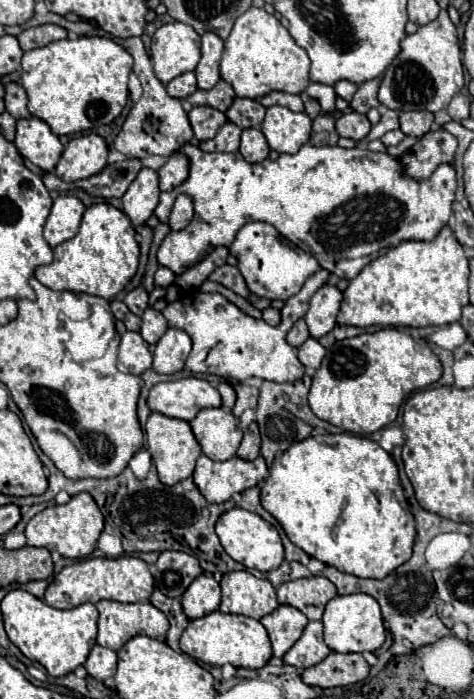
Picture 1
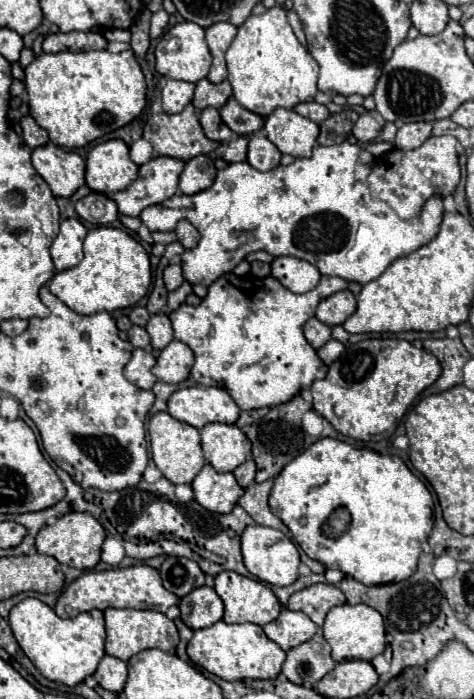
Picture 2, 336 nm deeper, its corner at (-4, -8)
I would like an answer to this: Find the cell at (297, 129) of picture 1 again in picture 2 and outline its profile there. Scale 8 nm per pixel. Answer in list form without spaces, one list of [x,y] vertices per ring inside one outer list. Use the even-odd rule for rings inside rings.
[[[276,108],[264,124],[268,140],[282,152],[294,158],[312,156],[320,126],[294,110]]]

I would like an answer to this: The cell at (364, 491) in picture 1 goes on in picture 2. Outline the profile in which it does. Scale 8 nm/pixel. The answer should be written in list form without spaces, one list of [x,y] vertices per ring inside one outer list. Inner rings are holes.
[[[320,438],[296,460],[286,464],[284,470],[274,478],[274,488],[270,492],[272,512],[288,526],[294,540],[312,560],[318,560],[326,568],[336,568],[366,586],[400,582],[416,572],[418,556],[422,554],[422,542],[426,542],[434,526],[432,506],[432,494],[426,484],[414,476],[398,456],[384,456],[334,438]],[[338,506],[346,506],[350,510],[352,524],[344,536],[334,540],[324,536],[320,528],[330,512],[334,512]]]

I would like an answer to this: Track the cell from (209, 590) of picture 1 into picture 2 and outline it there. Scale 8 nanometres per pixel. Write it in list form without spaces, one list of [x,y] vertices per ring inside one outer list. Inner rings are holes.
[[[202,586],[192,590],[188,596],[184,596],[178,604],[182,612],[182,620],[188,628],[200,630],[206,626],[212,626],[214,622],[222,620],[224,604],[214,588]]]

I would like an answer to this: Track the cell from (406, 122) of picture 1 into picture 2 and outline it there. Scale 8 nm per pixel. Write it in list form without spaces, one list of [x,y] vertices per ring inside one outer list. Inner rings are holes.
[[[414,122],[414,124],[404,124],[398,134],[394,146],[398,150],[414,150],[420,144],[424,144],[432,134],[432,124],[430,122]]]

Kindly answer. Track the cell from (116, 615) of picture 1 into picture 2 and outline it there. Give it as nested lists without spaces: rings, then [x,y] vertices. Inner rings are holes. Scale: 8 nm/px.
[[[104,610],[106,616],[106,654],[116,656],[120,660],[130,660],[134,654],[146,648],[158,648],[164,652],[172,652],[178,644],[178,630],[172,620],[168,620],[162,612],[156,610]]]

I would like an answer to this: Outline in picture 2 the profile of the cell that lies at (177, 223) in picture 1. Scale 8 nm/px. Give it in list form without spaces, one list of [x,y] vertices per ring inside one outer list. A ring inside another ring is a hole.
[[[182,220],[182,222],[178,222],[176,236],[178,236],[180,244],[182,244],[186,250],[194,248],[194,246],[198,244],[198,240],[200,240],[200,234],[198,234],[198,230],[196,230],[196,228],[194,228],[194,226],[192,226],[188,220]]]

